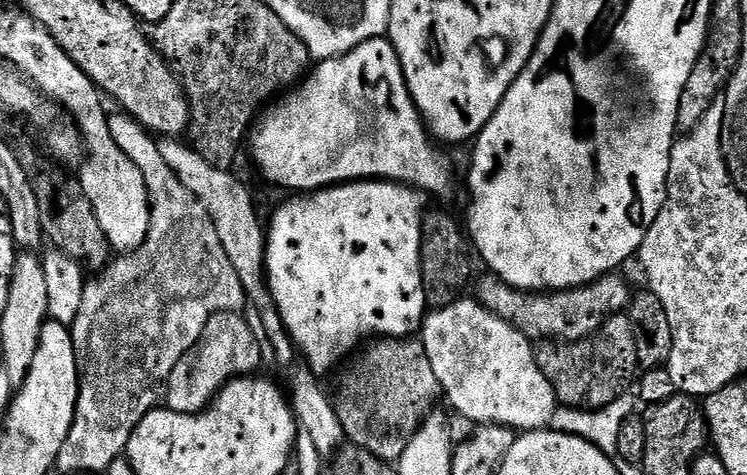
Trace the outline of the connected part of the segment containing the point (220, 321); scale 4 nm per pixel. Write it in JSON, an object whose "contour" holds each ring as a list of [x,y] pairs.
{"contour":[[[239,311],[216,312],[206,322],[198,342],[174,366],[170,378],[166,382],[162,396],[170,412],[196,414],[211,405],[212,399],[237,376],[255,373],[260,364],[260,346],[258,332],[240,317]]]}

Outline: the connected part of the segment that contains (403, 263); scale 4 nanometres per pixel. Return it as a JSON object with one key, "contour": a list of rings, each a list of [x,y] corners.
{"contour":[[[387,180],[345,182],[313,191],[311,194],[297,195],[292,198],[296,200],[286,201],[273,214],[272,221],[267,221],[264,271],[268,274],[268,289],[303,363],[307,364],[315,373],[323,374],[323,372],[330,371],[332,367],[335,369],[341,362],[347,361],[361,347],[360,339],[363,336],[372,336],[368,338],[408,338],[415,333],[412,332],[415,328],[417,331],[423,325],[426,301],[424,299],[424,279],[420,273],[420,245],[422,243],[422,213],[425,208],[423,202],[420,201],[419,194],[415,192],[416,190],[415,187]]]}

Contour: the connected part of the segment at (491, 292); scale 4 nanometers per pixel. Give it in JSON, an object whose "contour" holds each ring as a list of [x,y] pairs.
{"contour":[[[484,274],[475,285],[475,295],[484,307],[495,316],[514,326],[523,336],[533,341],[581,340],[592,336],[611,316],[623,313],[630,299],[628,284],[620,274],[609,274],[582,288],[570,288],[566,292],[523,292],[511,288],[497,276]]]}

